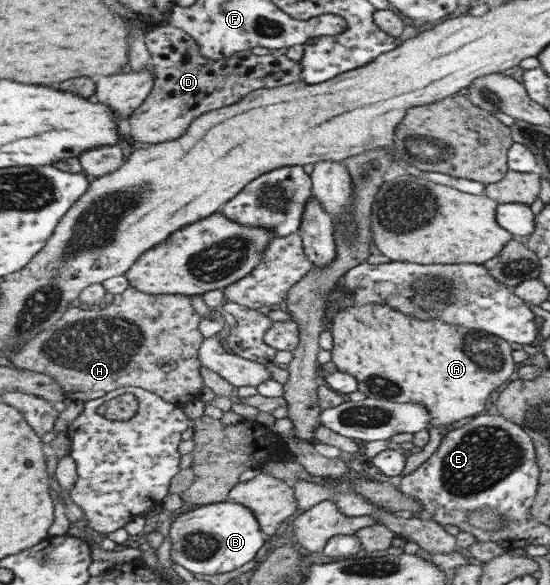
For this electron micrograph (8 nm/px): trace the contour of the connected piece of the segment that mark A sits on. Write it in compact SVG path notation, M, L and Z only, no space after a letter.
M387 303L345 307L332 318L331 330L331 360L339 371L357 378L359 392L367 398L425 405L429 411L427 430L431 427L451 426L451 422L479 414L485 408L485 400L489 398L489 394L515 372L515 363L511 360L512 350L506 340L485 331L443 324L441 319L413 318Z

